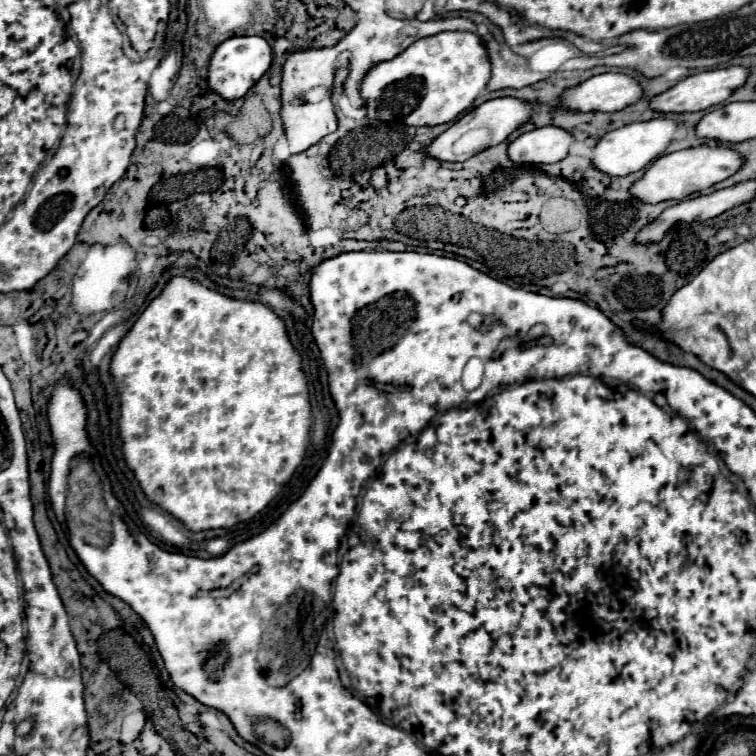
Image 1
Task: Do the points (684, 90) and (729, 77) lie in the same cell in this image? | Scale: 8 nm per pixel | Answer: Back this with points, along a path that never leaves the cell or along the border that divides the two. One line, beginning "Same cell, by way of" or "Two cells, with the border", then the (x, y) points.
Same cell, by way of (708, 87)

